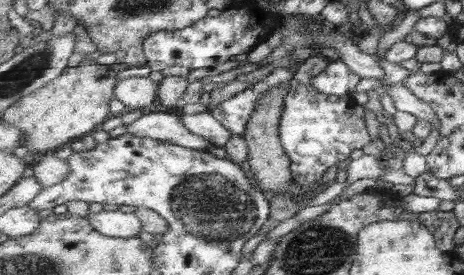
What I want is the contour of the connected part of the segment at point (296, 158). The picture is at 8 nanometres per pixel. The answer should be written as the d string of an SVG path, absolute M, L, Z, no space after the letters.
M313 54L298 67L285 96L279 135L291 158L294 182L304 190L318 186L330 166L347 161L354 150L360 150L372 142L364 117L356 116L356 102L351 95L326 94L310 86L311 80L330 64L328 58Z

